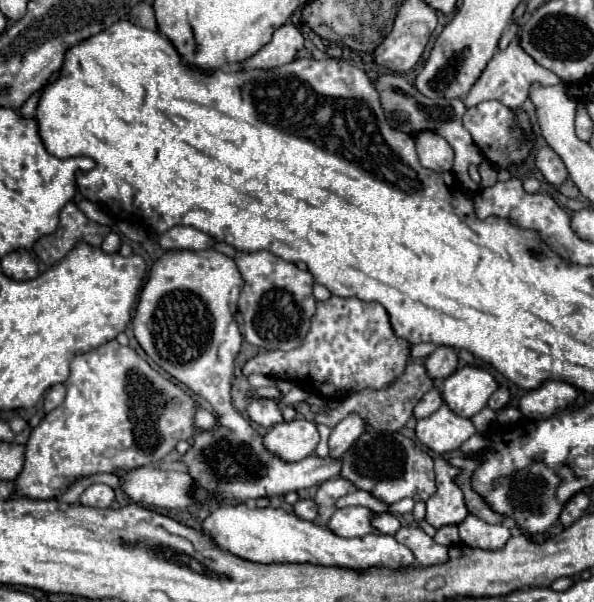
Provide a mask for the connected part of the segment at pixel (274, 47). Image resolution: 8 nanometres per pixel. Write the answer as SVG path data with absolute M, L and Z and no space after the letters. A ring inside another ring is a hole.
M286 23L274 31L270 43L266 43L254 57L244 61L244 69L256 69L256 67L270 69L290 63L302 47L304 47L302 33L292 23Z

